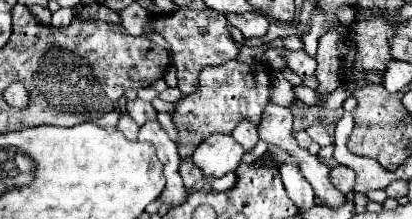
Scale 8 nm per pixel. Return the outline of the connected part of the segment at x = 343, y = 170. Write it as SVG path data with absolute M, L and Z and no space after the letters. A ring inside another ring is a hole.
M338 165L330 171L330 181L340 193L350 193L354 189L354 177L354 171L344 165Z

